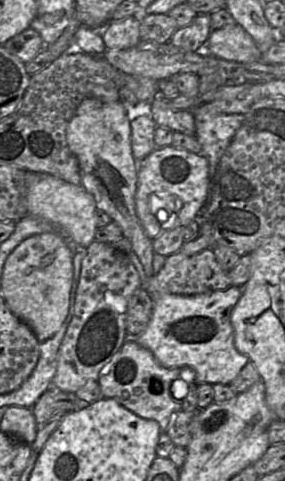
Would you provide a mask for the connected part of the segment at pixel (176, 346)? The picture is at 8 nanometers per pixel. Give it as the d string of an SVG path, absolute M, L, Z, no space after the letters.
M230 286L225 290L198 295L164 294L153 299L153 312L146 330L137 337L129 337L152 352L156 360L166 368L191 368L195 372L195 383L229 385L249 362L234 345L234 329L231 312L242 295L242 287Z

